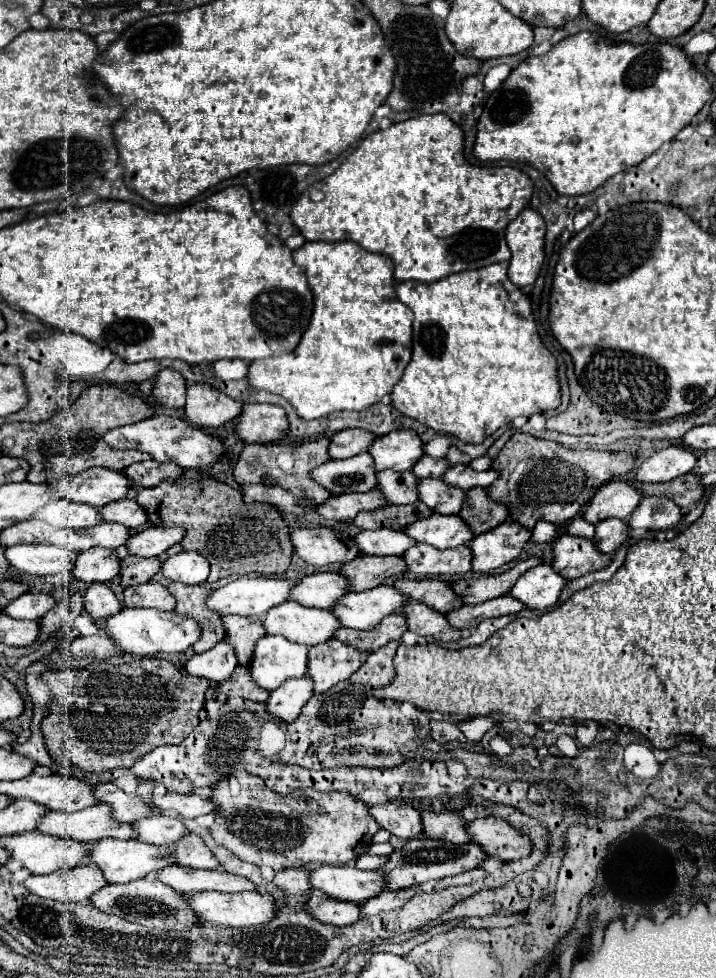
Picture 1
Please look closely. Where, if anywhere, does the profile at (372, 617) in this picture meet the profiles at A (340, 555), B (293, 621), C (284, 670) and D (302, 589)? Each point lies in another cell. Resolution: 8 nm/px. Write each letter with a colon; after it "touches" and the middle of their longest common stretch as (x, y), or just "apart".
A: apart
B: touches (337, 616)
C: apart
D: touches (340, 599)

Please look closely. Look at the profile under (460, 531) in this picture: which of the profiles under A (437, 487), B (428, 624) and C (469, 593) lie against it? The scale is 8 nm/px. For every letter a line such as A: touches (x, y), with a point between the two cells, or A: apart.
A: touches (445, 514)
B: apart
C: apart

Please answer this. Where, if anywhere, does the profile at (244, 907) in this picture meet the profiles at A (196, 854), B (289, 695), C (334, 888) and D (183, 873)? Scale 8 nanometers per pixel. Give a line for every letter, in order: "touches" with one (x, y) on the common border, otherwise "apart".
A: apart
B: apart
C: apart
D: touches (223, 891)

